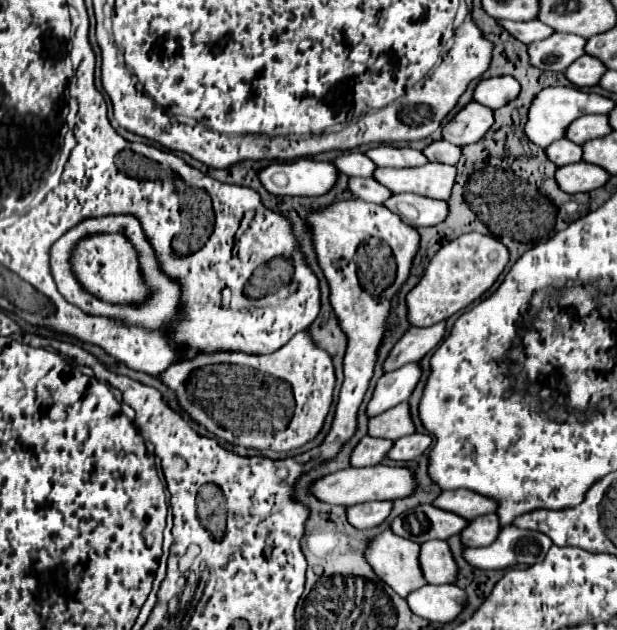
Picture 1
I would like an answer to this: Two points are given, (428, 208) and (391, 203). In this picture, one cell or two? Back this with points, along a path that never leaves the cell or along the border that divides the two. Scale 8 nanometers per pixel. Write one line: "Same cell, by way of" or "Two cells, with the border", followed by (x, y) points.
Same cell, by way of (405, 199)

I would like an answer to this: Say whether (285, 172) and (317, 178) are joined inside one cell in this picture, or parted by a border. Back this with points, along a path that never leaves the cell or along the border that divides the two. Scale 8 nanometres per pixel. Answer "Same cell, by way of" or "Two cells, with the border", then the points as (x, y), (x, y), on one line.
Same cell, by way of (301, 171)

